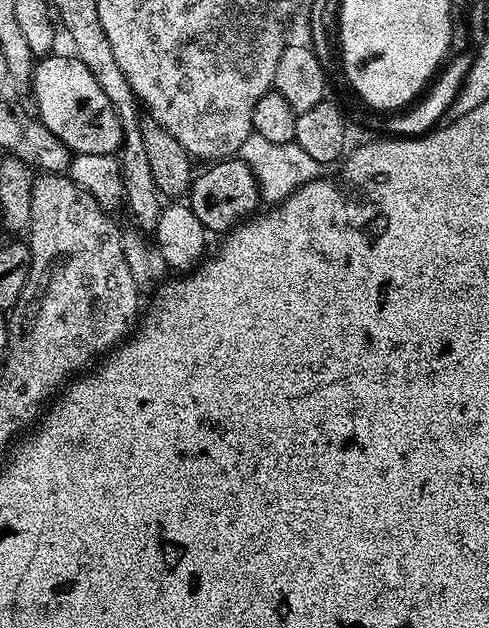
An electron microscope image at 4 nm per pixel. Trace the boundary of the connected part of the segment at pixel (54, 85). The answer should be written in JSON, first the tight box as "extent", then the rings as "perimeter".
{"extent":[31,52,121,155],"perimeter":[[[53,52],[42,57],[33,67],[31,91],[33,90],[33,102],[37,105],[36,117],[73,154],[116,155],[121,149],[121,125],[111,100],[107,100],[95,76],[87,72],[87,64],[80,62],[76,56],[64,58],[63,55],[57,53]]]}

